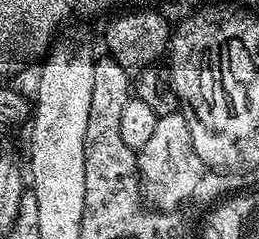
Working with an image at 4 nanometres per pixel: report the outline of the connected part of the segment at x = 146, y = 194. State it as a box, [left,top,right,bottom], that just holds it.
[137,110,203,210]

